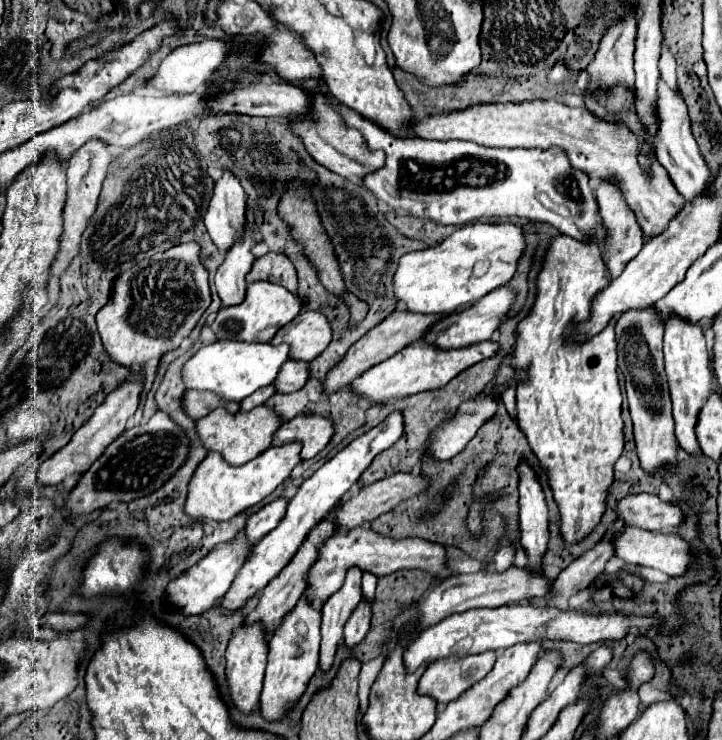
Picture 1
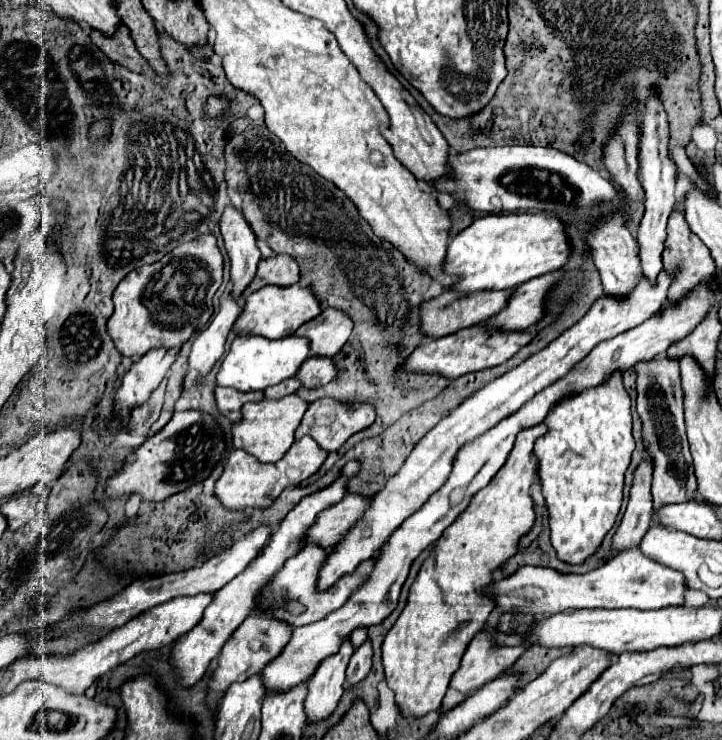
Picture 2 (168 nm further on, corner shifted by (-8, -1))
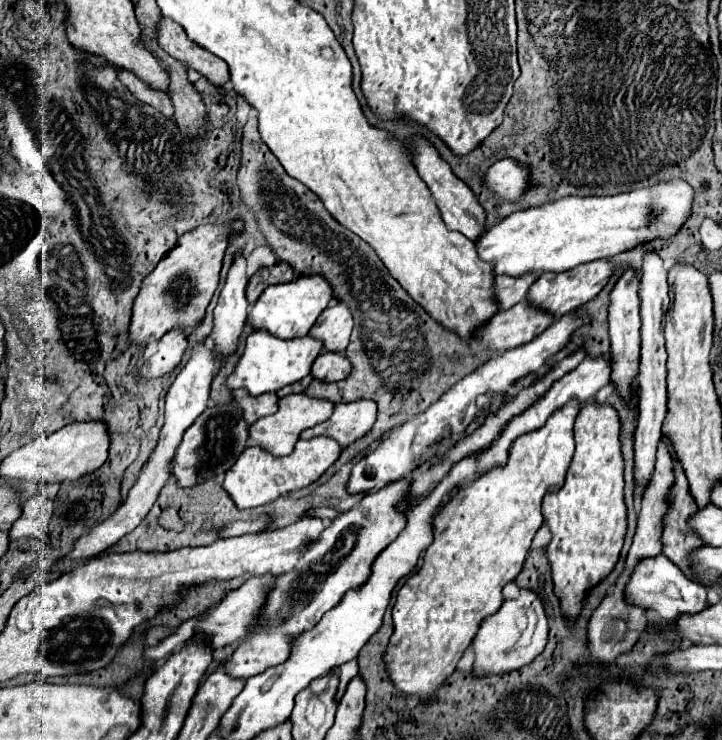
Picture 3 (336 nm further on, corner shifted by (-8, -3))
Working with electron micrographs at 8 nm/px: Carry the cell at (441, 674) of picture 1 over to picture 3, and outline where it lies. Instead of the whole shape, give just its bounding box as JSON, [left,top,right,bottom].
[472,589,548,675]

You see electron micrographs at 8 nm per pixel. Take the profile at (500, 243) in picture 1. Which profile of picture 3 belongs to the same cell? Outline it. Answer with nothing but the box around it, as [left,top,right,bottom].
[476,179,692,277]

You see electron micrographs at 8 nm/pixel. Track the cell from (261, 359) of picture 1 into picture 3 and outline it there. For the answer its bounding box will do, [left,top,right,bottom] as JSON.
[228,329,324,395]

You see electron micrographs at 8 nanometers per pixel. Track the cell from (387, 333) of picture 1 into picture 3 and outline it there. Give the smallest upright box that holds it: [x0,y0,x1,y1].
[496,273,538,309]

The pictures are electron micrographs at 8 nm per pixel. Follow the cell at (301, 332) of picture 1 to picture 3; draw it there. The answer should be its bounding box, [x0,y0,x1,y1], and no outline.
[310,301,352,353]

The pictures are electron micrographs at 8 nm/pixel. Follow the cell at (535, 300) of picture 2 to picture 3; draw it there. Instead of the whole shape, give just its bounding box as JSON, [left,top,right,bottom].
[528,259,616,317]

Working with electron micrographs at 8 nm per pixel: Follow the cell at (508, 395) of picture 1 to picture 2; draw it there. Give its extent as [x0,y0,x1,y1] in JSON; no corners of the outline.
[382,423,546,717]

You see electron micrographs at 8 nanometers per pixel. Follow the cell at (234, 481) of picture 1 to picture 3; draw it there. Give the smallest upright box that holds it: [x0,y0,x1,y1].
[224,435,342,509]

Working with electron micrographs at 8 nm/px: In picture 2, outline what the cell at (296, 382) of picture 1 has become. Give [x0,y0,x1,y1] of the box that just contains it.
[296,357,336,389]

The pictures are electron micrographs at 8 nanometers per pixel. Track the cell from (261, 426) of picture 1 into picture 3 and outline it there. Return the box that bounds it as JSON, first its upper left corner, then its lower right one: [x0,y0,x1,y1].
[250,393,334,457]

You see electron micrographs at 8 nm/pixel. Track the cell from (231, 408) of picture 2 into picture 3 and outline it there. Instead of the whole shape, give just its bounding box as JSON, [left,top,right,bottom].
[234,389,278,425]

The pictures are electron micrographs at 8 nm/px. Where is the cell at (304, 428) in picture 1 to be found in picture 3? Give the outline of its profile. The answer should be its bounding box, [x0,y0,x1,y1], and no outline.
[302,399,376,447]

